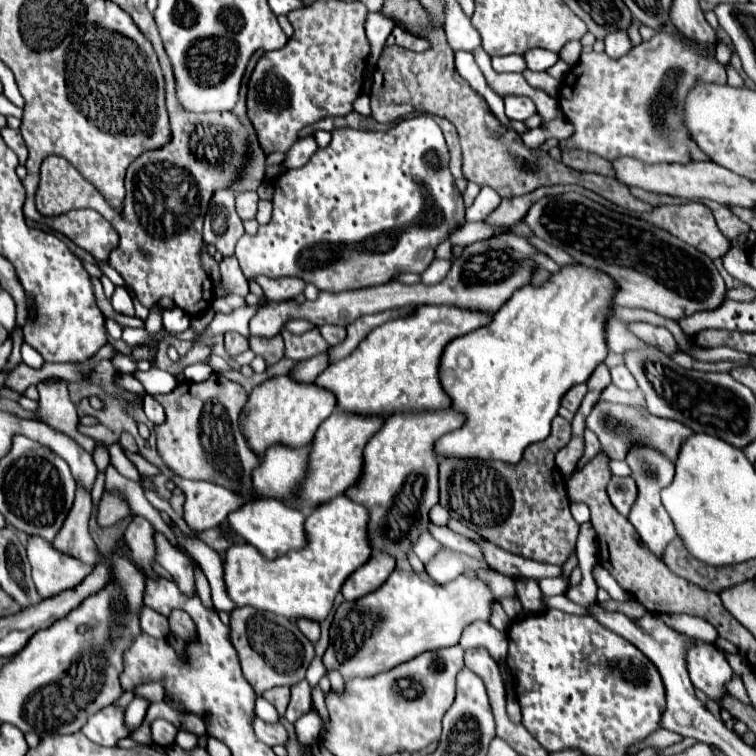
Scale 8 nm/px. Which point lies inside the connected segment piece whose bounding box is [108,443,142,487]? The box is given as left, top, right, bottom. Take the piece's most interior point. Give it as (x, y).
(124, 466)

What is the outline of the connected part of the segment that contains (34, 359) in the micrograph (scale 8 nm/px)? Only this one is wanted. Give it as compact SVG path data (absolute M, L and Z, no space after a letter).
M22 343L22 361L24 361L26 365L34 367L34 369L42 367L42 363L44 363L42 355L38 355L38 351L36 351L36 349L32 349L28 343Z

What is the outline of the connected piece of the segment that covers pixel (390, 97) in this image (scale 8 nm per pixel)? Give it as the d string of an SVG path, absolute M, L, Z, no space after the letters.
M442 29L430 31L426 39L432 43L432 49L424 53L414 53L402 49L398 45L384 47L370 89L370 105L372 117L378 123L392 123L410 113L428 113L448 119L460 137L462 145L462 173L466 181L472 181L480 187L492 187L500 197L518 197L526 195L542 185L560 185L560 183L576 183L584 189L598 193L600 197L612 201L618 207L628 211L652 211L654 207L630 195L628 187L614 177L604 177L596 173L582 173L570 169L562 161L552 159L542 149L530 149L520 141L516 131L506 131L500 127L498 119L490 113L484 99L480 99L468 83L458 75L454 67L454 51L446 43L446 35Z

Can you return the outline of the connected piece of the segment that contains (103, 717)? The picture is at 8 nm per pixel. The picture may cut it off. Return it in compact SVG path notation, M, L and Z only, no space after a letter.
M108 705L88 717L86 725L82 727L82 733L104 747L116 747L120 739L126 739L132 735L132 729L124 725L124 709L116 705Z

